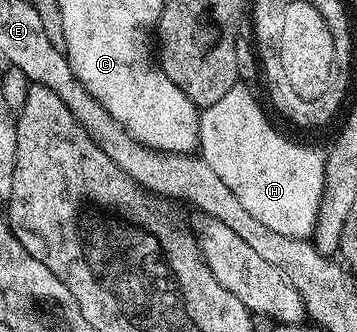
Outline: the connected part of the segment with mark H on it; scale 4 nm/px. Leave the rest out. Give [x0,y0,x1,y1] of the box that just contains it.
[200,81,326,239]

